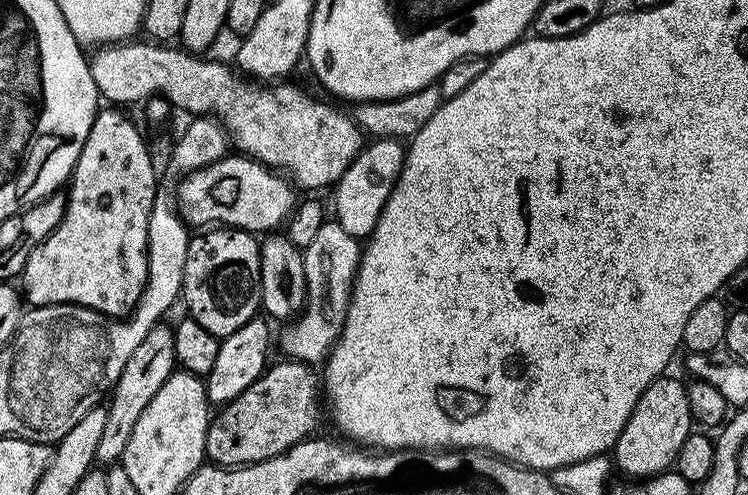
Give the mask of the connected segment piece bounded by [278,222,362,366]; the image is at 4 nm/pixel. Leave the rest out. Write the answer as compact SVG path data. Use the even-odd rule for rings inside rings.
M335 222L324 223L322 230L318 230L318 235L314 237L314 242L303 249L308 298L304 301L303 312L278 336L278 348L280 344L287 359L298 360L309 366L316 366L327 360L328 353L336 345L336 340L344 329L348 304L352 300L352 282L360 265L361 251L361 241L346 234L346 230L342 230L342 226Z

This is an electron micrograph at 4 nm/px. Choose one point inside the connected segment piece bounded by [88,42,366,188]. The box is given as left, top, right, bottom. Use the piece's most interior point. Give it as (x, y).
(282, 126)

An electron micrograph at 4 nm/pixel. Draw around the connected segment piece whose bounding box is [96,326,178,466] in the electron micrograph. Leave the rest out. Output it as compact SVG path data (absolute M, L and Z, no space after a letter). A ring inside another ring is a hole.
M164 327L152 328L150 334L142 338L142 343L135 348L134 354L130 354L130 362L122 366L118 382L110 389L112 402L108 402L106 406L106 426L102 430L102 438L98 441L96 451L97 461L101 465L111 465L123 457L126 442L130 434L134 434L134 422L142 418L142 410L150 406L150 398L154 398L154 394L158 394L158 390L162 390L162 386L172 377L172 373L177 371L174 332L171 327Z

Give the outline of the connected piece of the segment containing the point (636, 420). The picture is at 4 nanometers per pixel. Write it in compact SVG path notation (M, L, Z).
M672 374L657 376L655 382L646 386L642 398L634 406L622 434L618 434L614 449L614 464L628 476L651 478L659 472L669 471L675 465L678 450L686 442L688 433L693 431L694 421L687 387L672 377Z

